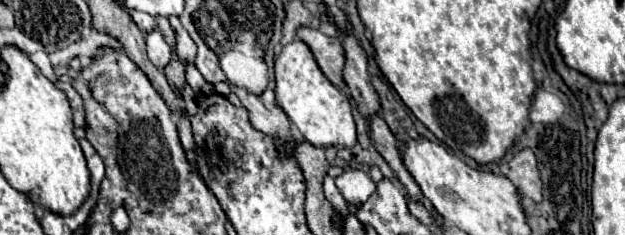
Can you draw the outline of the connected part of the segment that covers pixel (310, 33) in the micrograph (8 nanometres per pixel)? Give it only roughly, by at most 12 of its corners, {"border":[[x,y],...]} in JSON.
{"border":[[301,27],[315,61],[333,85],[343,87],[345,51],[337,35]]}

